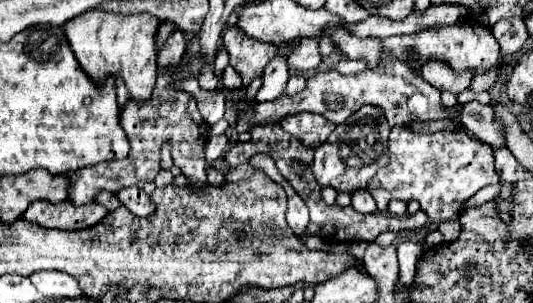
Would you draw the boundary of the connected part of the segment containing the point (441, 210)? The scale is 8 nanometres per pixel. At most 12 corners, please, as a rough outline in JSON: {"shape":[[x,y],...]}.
{"shape":[[391,129],[377,209],[417,199],[429,221],[497,183],[493,149],[465,131]]}

